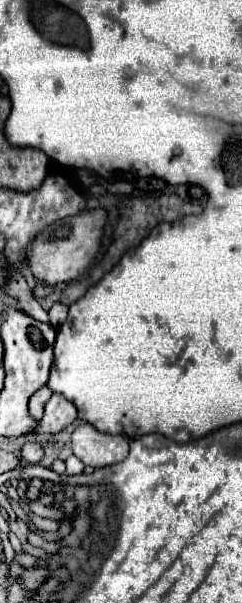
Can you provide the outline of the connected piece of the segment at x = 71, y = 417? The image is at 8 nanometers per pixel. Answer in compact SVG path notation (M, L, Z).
M53 393L45 405L45 415L39 421L35 435L57 435L77 419L77 409L61 395Z

